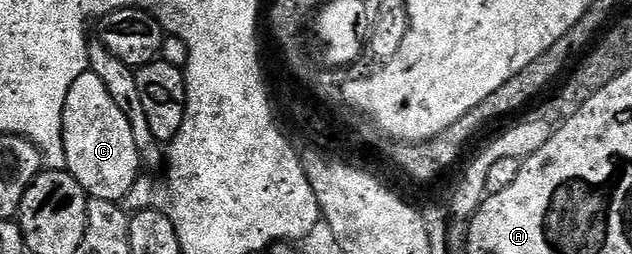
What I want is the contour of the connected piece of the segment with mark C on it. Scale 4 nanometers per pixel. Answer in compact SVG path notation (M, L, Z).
M89 71L77 75L73 87L69 87L63 112L63 142L66 172L81 183L88 198L122 202L141 176L137 142L133 140L129 119L113 103L113 95L109 95L105 83Z

